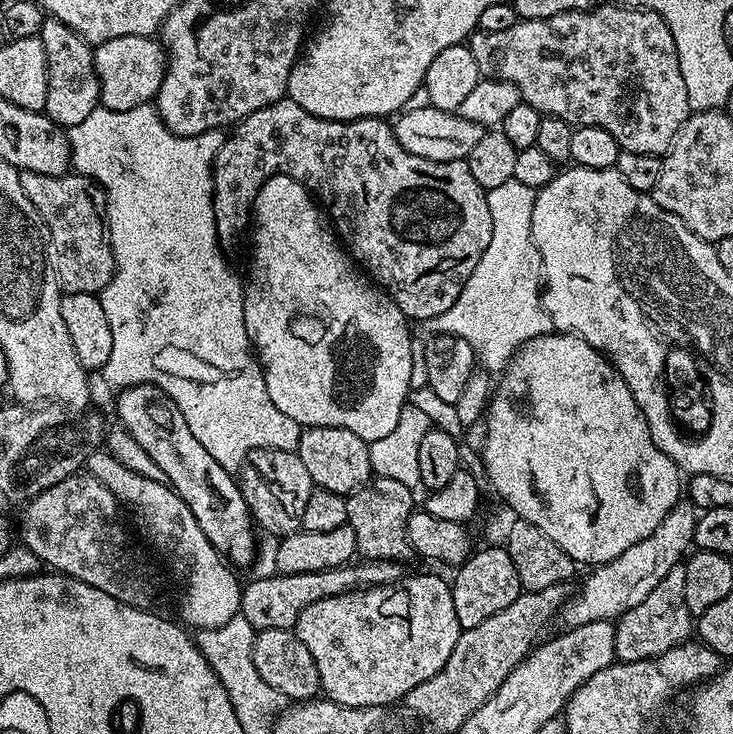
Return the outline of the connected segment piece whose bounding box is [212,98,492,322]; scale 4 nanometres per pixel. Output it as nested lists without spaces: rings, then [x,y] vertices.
[[[287,98],[274,102],[262,110],[254,110],[254,114],[241,120],[225,135],[224,145],[218,150],[216,161],[212,164],[212,205],[216,215],[216,234],[221,241],[228,242],[239,234],[240,220],[247,221],[251,217],[252,204],[256,200],[258,190],[271,176],[294,178],[303,188],[312,193],[313,197],[322,205],[331,227],[352,259],[379,287],[387,292],[388,297],[398,306],[398,310],[402,310],[402,314],[412,322],[433,320],[438,314],[446,314],[446,310],[450,310],[450,306],[454,306],[454,302],[458,302],[458,294],[462,294],[462,286],[466,286],[466,278],[470,278],[470,274],[474,274],[474,266],[478,266],[478,258],[482,258],[482,254],[486,254],[486,246],[490,246],[492,223],[490,222],[488,194],[485,188],[478,186],[478,182],[474,182],[474,174],[470,174],[467,160],[438,162],[437,160],[418,158],[414,154],[402,150],[393,125],[384,118],[368,116],[365,120],[327,120],[310,114],[302,106],[298,106],[298,102]]]

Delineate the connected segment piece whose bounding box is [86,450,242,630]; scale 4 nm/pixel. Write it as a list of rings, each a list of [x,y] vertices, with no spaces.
[[[93,451],[88,457],[87,475],[100,477],[100,481],[108,485],[108,489],[127,511],[129,508],[134,515],[140,516],[141,534],[152,543],[152,548],[158,555],[164,556],[165,562],[178,575],[184,576],[179,619],[192,630],[218,628],[234,619],[240,610],[241,581],[236,581],[236,576],[232,573],[235,571],[222,562],[220,552],[214,550],[206,534],[202,534],[202,526],[198,526],[198,520],[194,518],[194,514],[190,514],[186,502],[182,502],[178,493],[166,490],[163,479],[155,475],[143,476],[142,473],[127,468],[122,461],[115,460],[110,453],[100,451]]]

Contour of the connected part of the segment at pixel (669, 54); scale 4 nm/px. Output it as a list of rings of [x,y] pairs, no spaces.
[[[616,2],[587,12],[563,12],[541,20],[517,19],[510,30],[499,34],[473,32],[470,47],[481,77],[518,86],[521,101],[534,106],[541,117],[557,116],[576,128],[598,126],[607,130],[625,152],[660,156],[672,147],[672,139],[690,115],[674,34],[670,34],[670,26],[657,12],[645,8],[625,8],[623,3]]]

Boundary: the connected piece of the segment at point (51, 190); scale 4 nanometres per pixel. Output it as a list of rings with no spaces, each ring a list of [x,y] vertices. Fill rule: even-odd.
[[[20,172],[22,190],[38,210],[48,229],[48,261],[64,292],[98,294],[116,273],[116,256],[108,241],[104,189],[89,176],[65,174],[47,176]]]

